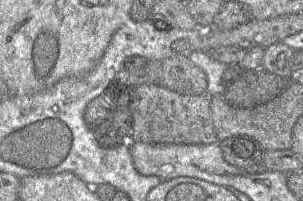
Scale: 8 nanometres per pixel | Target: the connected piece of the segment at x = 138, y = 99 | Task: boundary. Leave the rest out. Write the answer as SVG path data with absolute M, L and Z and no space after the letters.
M143 84L132 90L129 110L133 116L133 132L129 142L147 144L212 144L219 143L212 122L210 103L212 95L205 91L200 95L181 95L159 84Z

